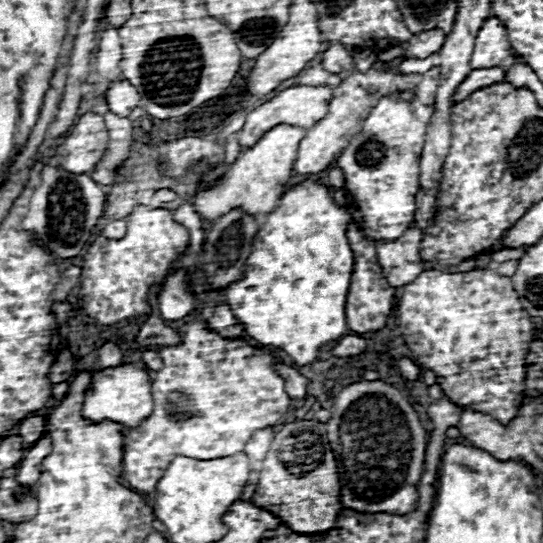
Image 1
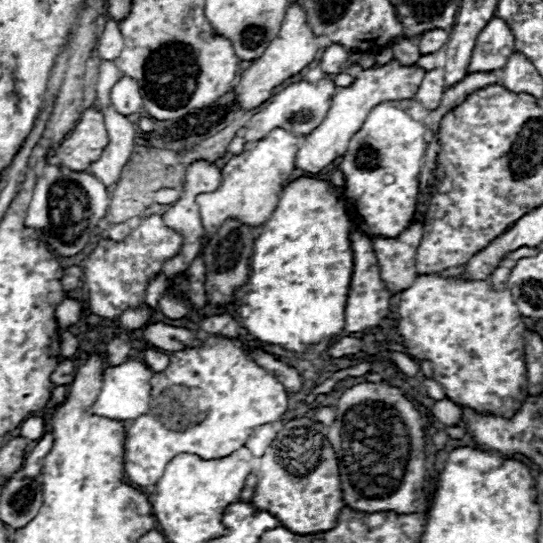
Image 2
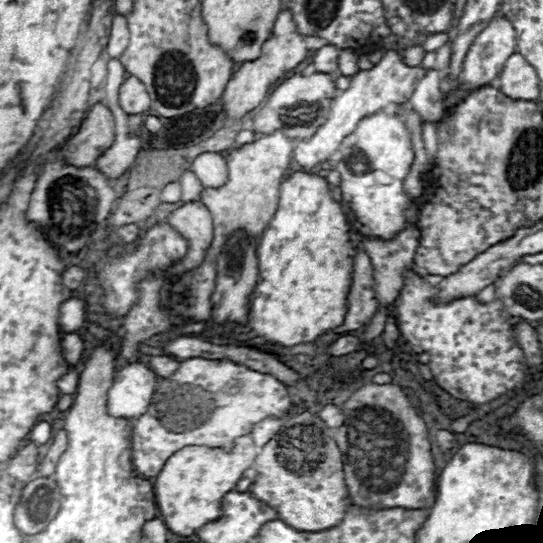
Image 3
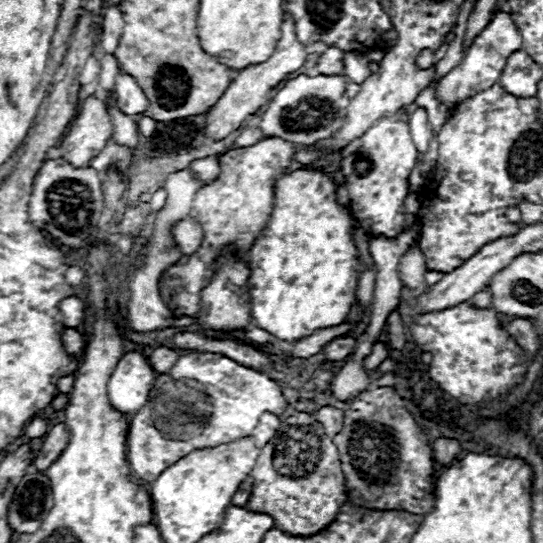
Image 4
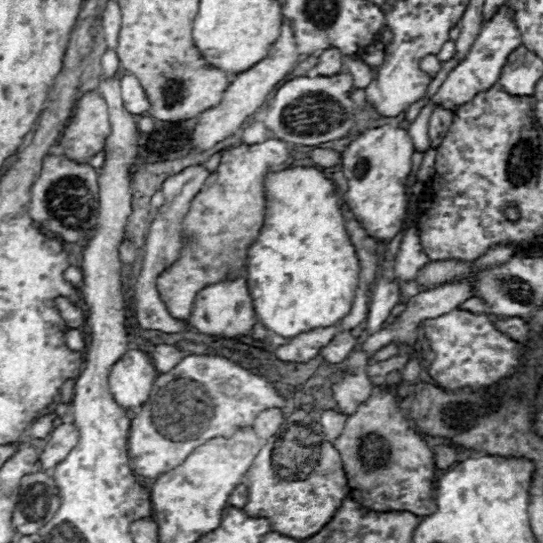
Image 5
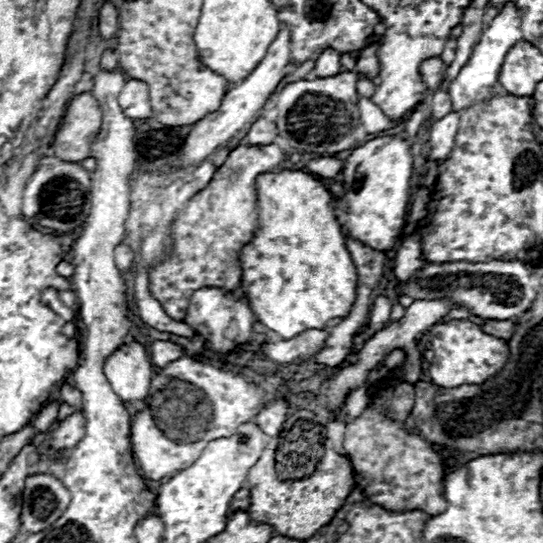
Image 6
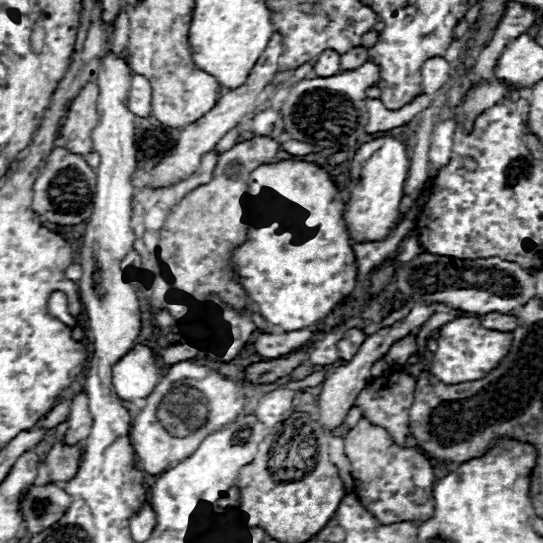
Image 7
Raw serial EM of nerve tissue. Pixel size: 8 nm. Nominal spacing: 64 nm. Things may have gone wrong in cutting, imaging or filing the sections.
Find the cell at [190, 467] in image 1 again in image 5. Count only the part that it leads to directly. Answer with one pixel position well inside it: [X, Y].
[189, 501]

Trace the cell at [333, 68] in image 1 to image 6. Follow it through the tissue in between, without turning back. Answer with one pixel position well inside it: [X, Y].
[329, 64]

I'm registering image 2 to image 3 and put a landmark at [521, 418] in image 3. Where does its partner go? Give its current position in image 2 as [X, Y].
[521, 424]

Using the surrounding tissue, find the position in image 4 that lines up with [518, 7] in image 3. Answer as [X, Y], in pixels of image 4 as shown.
[520, 5]

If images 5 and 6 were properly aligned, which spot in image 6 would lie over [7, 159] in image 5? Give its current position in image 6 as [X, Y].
[0, 164]

